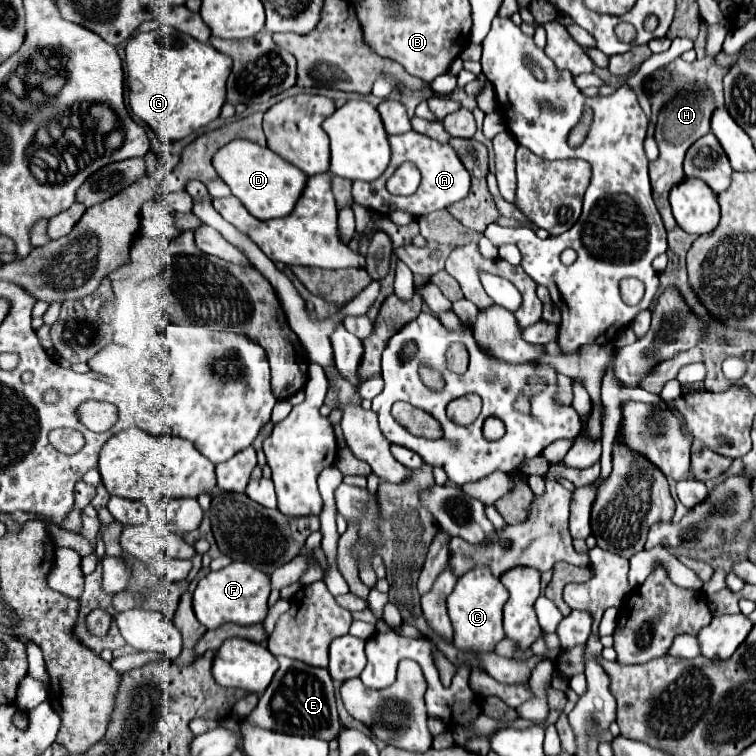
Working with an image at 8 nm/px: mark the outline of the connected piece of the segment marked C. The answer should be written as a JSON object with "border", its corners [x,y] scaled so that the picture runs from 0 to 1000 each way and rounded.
{"border":[[[631,750],[618,755],[612,763],[607,763],[599,784],[591,792],[594,816],[602,832],[599,853],[607,861],[620,864],[647,864],[655,861],[655,853],[668,843],[665,824],[663,824],[663,808],[671,795],[671,779],[665,779],[665,771],[649,761],[644,750]]]}

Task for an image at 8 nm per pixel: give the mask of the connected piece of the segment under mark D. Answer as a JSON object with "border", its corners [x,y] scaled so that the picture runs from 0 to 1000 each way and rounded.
{"border":[[[311,184],[295,192],[282,205],[282,221],[287,231],[300,242],[306,255],[324,271],[324,276],[335,287],[348,292],[364,287],[380,287],[388,279],[393,263],[398,261],[406,239],[406,231],[398,224],[372,210],[356,194],[345,194],[327,184]]]}

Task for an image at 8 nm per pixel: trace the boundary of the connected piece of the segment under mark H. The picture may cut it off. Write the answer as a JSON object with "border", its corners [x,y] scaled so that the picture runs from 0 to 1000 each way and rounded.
{"border":[[[925,115],[922,120],[898,120],[874,147],[872,147],[872,157],[866,165],[866,184],[872,192],[872,208],[858,218],[858,231],[861,231],[861,247],[864,247],[864,263],[866,271],[877,287],[880,303],[890,303],[896,295],[890,290],[888,282],[888,271],[885,271],[885,253],[890,245],[901,242],[906,237],[903,231],[903,208],[909,202],[909,197],[914,194],[914,189],[919,189],[925,181],[938,176],[938,160],[946,144],[946,134],[943,134],[943,123],[935,115]]]}

